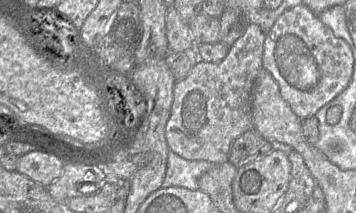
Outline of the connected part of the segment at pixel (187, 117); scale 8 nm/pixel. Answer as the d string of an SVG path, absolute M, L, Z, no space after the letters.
M251 21L243 35L229 47L222 61L212 63L199 60L184 79L176 81L171 113L165 127L169 149L187 160L204 160L215 165L229 161L233 141L253 128L251 92L254 81L262 69L265 34L257 23Z

